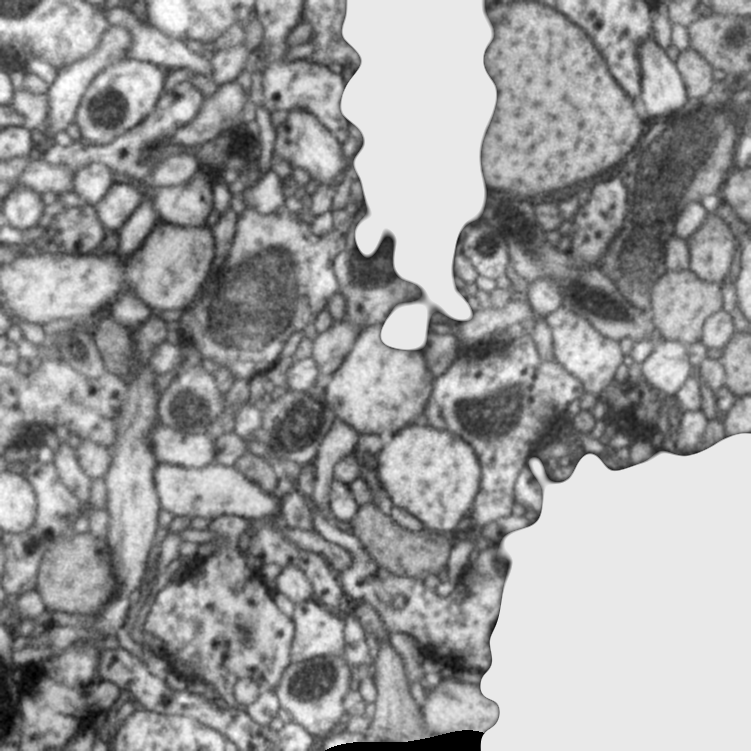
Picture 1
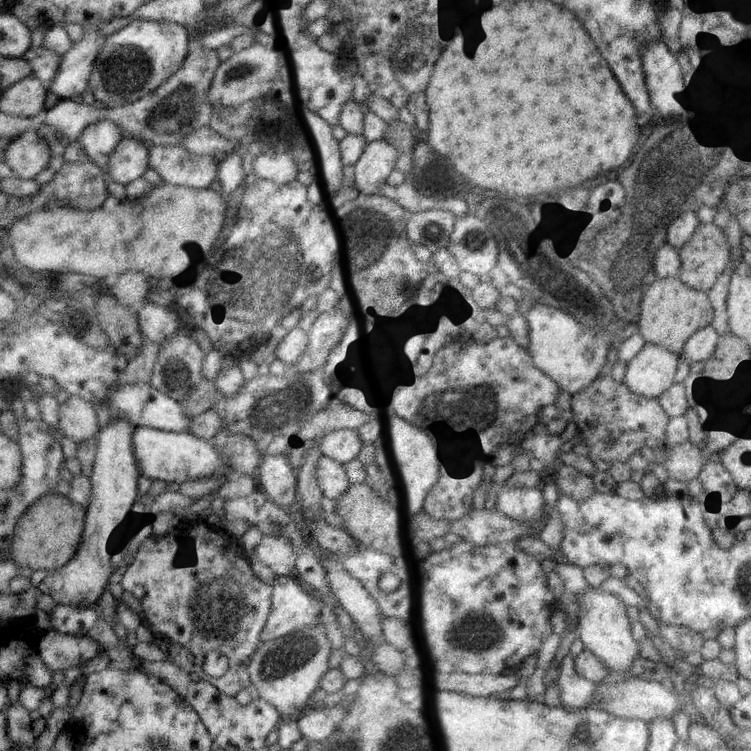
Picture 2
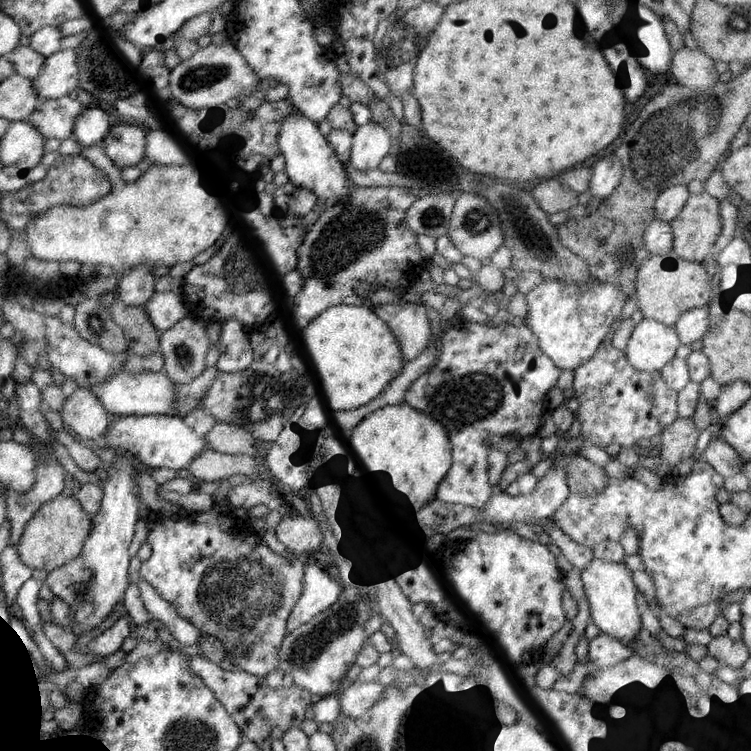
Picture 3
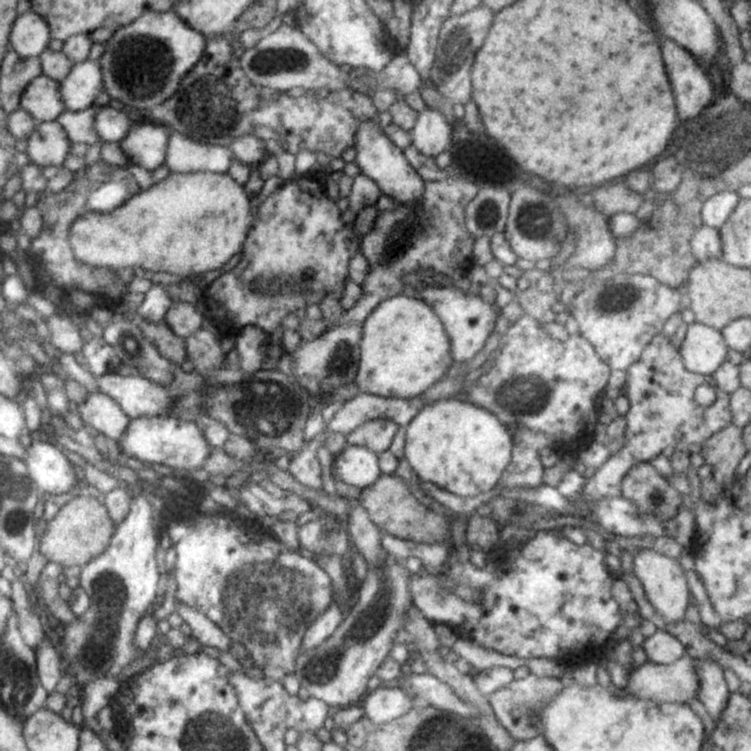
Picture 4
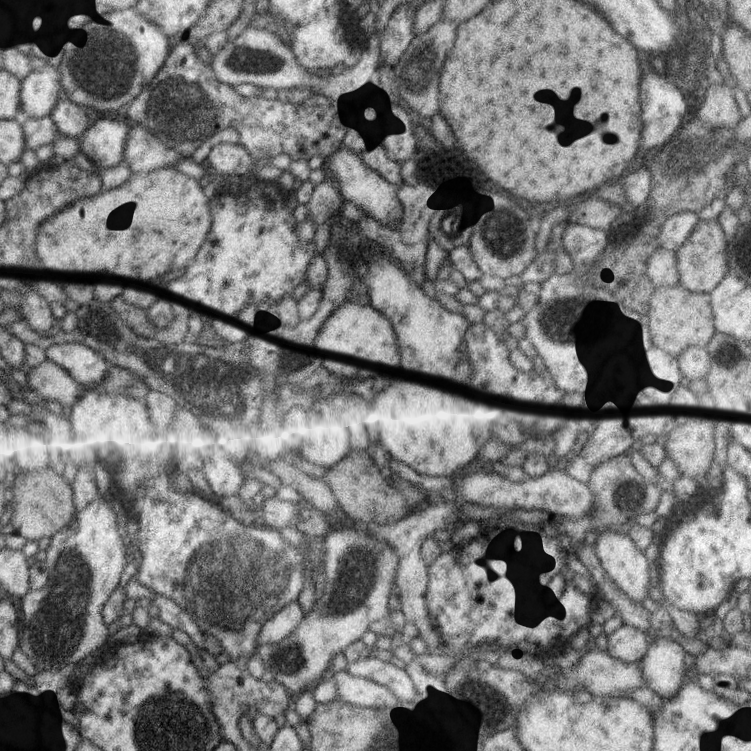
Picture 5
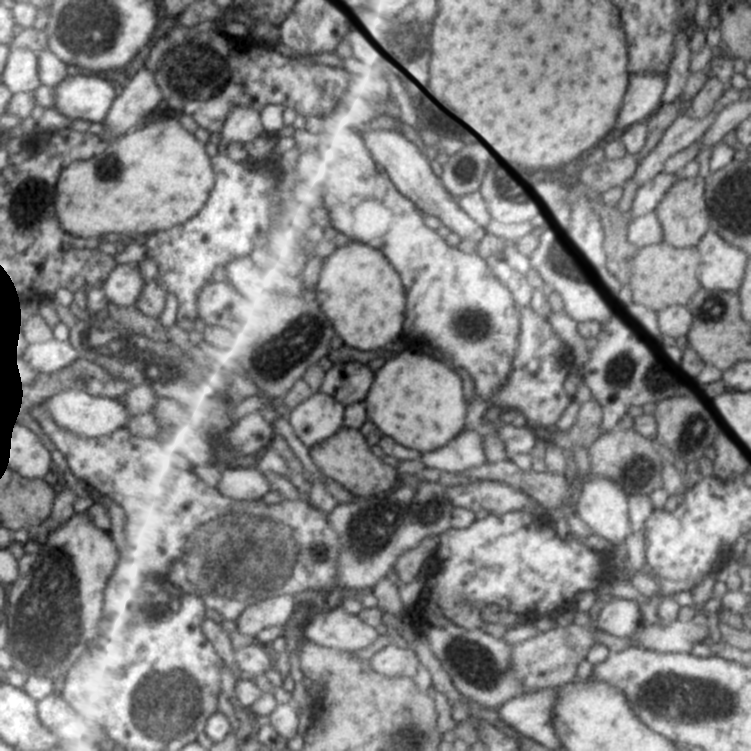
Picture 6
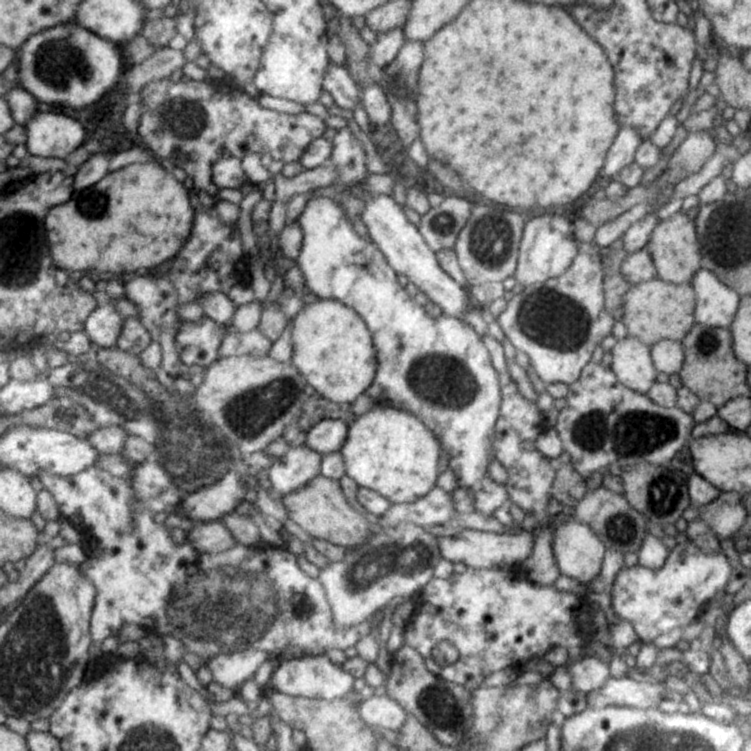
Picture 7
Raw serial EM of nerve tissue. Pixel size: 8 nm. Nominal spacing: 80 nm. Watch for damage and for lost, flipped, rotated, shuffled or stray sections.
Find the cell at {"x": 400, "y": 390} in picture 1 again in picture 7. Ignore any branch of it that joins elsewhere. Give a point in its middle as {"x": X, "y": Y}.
{"x": 332, "y": 348}

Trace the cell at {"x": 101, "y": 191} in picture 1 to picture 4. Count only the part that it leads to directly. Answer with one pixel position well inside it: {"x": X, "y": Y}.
{"x": 112, "y": 125}

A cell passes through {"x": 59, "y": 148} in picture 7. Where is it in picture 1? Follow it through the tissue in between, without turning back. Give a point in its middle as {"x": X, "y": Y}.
{"x": 124, "y": 200}

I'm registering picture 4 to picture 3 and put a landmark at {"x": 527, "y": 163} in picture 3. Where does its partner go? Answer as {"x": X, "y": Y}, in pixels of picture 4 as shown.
{"x": 584, "y": 165}

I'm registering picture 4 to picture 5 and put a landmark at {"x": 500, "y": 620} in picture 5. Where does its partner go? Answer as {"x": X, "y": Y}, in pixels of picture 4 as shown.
{"x": 534, "y": 629}

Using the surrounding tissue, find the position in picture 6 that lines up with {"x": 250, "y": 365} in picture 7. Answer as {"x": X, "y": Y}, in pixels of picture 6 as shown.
{"x": 269, "y": 310}

